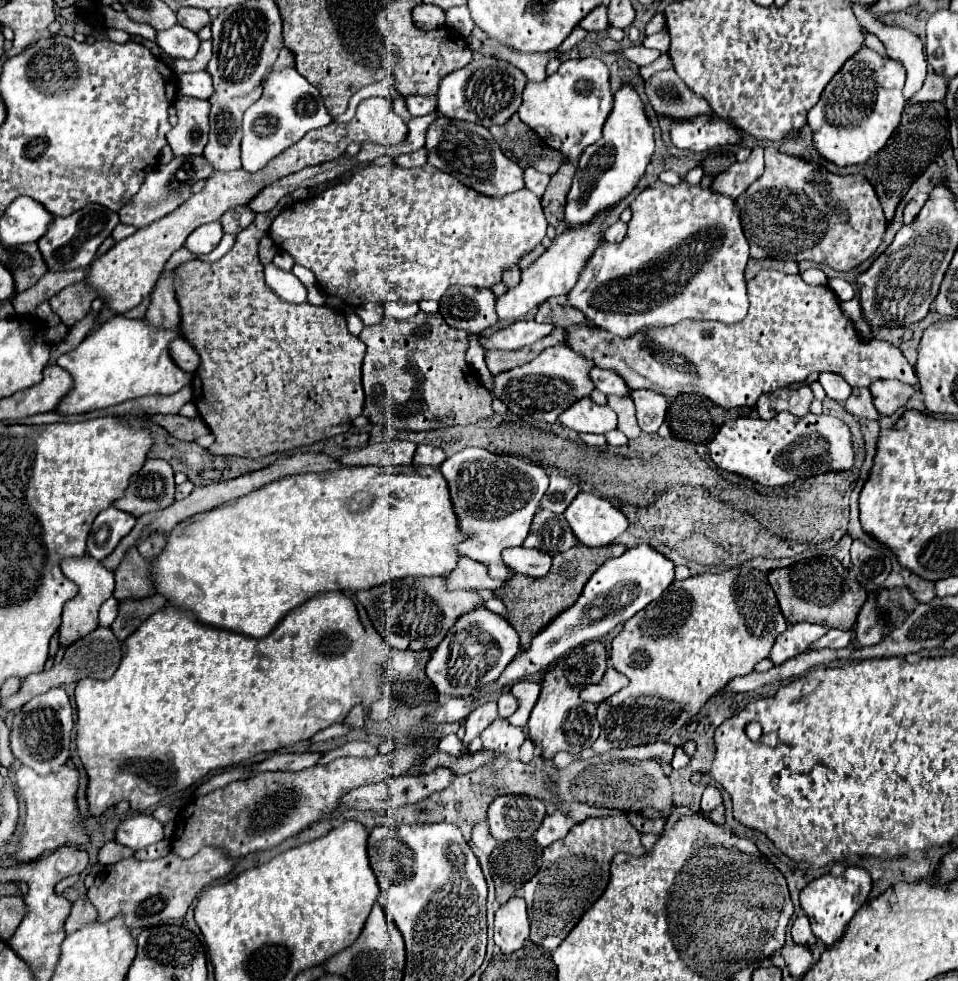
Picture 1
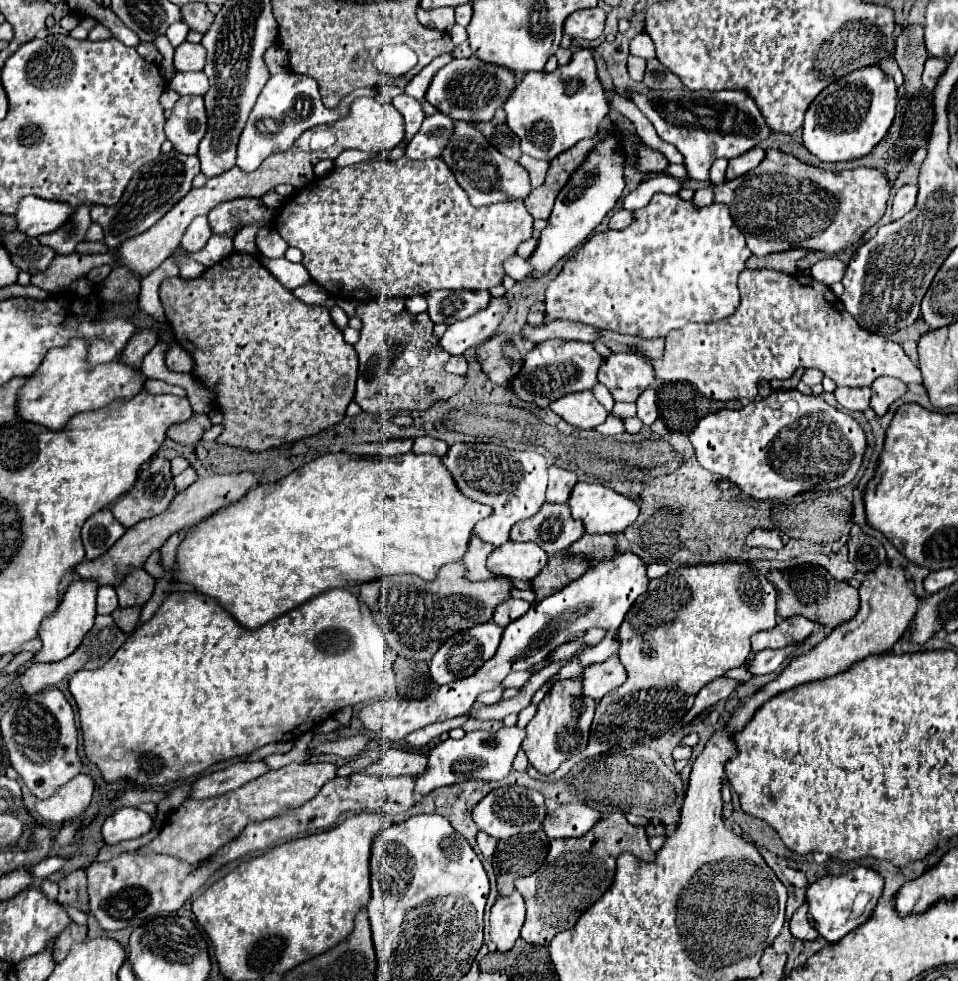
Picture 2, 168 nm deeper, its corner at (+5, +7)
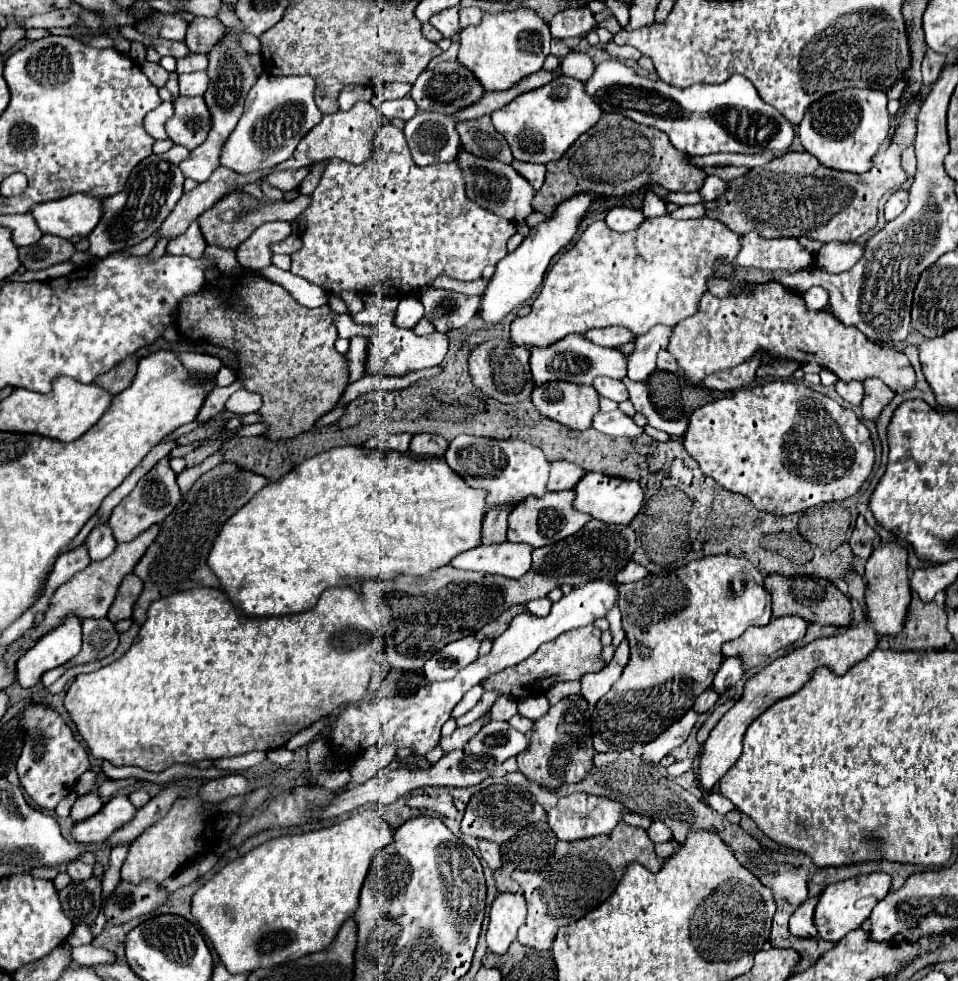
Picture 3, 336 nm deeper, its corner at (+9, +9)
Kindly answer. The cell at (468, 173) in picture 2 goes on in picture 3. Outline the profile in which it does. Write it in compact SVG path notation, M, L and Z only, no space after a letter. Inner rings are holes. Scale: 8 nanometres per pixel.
M460 145L460 153L456 157L456 163L464 175L468 199L476 201L480 207L484 207L496 215L502 215L506 219L512 219L512 221L522 221L532 213L530 201L534 197L534 189L512 165L498 163L498 161L490 161L490 165L488 165L486 159L480 159L480 157L468 153L462 145Z

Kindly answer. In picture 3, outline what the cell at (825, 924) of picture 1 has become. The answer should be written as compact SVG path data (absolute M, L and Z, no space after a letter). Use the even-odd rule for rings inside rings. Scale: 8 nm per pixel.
M882 871L868 873L868 875L858 875L858 877L844 879L840 883L826 885L824 891L820 893L816 913L814 913L814 925L820 933L820 937L836 943L848 931L858 929L870 917L870 913L874 909L874 903L884 899L888 895L888 891L890 891L890 875L882 873Z

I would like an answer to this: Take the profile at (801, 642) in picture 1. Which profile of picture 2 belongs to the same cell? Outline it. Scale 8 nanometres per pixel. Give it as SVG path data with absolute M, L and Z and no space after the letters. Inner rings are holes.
M790 617L780 621L774 629L770 631L760 631L752 635L752 653L758 649L780 649L788 647L792 643L804 641L810 633L814 631L814 623L804 619L804 617Z

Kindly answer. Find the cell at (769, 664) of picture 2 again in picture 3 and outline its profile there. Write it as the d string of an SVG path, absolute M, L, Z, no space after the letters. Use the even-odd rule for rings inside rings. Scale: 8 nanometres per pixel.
M728 657L728 659L724 659L720 671L716 673L712 685L714 685L716 691L724 693L728 687L732 687L736 681L740 681L740 679L744 677L744 673L746 673L746 669L744 669L742 659L738 659L738 657Z

